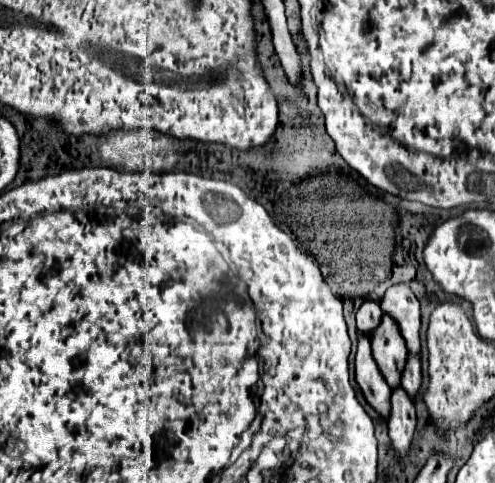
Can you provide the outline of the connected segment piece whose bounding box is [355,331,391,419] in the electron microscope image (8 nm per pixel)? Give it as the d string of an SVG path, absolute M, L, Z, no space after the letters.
M359 331L359 347L355 355L355 381L361 387L367 403L387 419L391 387L387 387L387 381L383 379L371 355L369 337L365 337L361 331Z

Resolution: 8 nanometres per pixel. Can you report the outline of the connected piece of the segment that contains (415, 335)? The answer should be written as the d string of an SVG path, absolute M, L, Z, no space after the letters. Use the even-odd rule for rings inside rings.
M407 283L391 285L381 299L381 309L395 317L399 331L407 341L407 349L419 351L419 301L413 295L411 287Z

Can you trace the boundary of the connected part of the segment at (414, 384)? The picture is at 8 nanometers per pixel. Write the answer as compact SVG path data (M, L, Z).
M409 353L403 375L401 375L401 385L405 391L409 391L409 397L413 397L421 385L421 363L419 363L419 353Z

